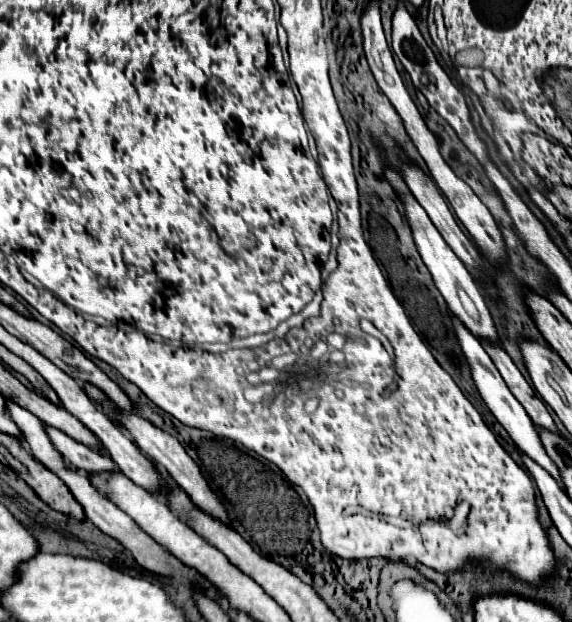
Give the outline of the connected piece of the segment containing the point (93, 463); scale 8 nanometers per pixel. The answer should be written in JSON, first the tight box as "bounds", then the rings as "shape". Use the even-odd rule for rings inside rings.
{"bounds":[47,427,119,475],"shape":[[[47,427],[47,433],[53,441],[53,445],[63,453],[65,459],[79,471],[85,471],[87,475],[99,475],[99,473],[113,473],[119,471],[117,463],[109,455],[101,455],[93,451],[91,447],[85,447],[83,443],[77,443],[73,437],[65,435],[63,431],[57,431],[55,427]]]}

